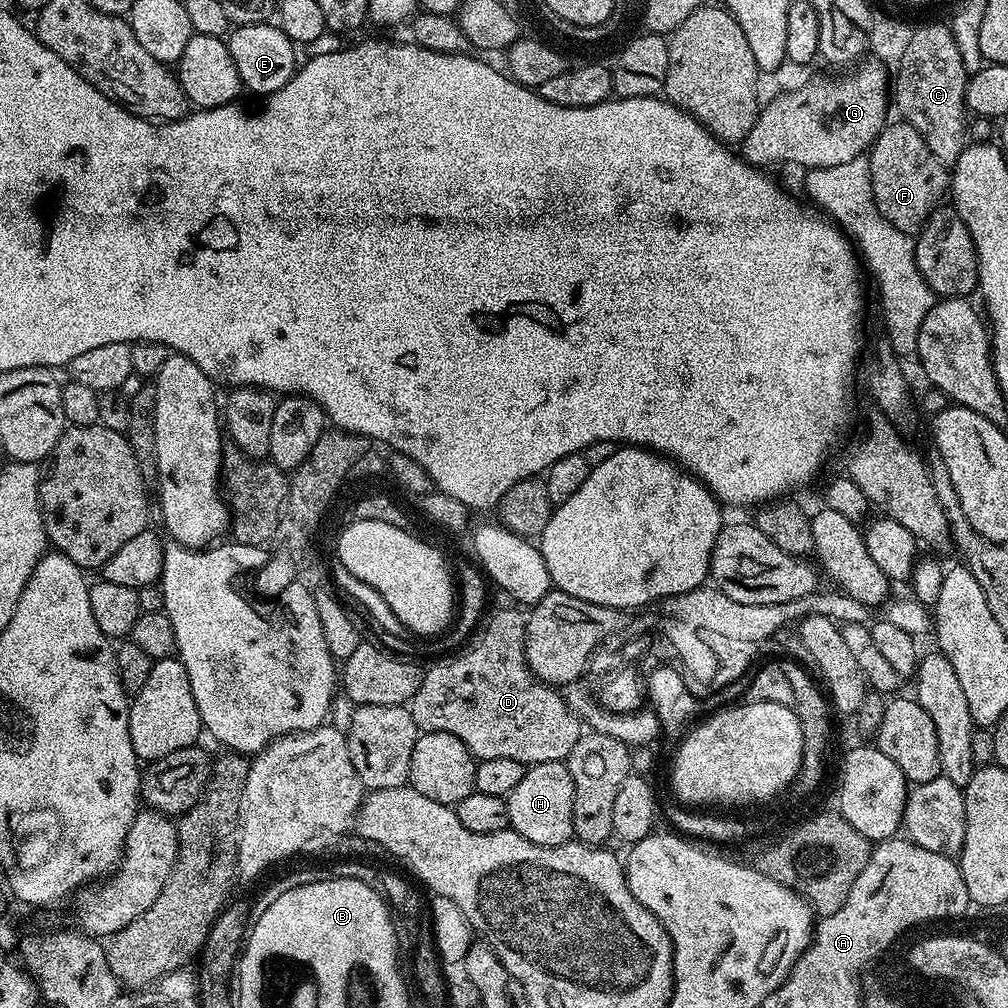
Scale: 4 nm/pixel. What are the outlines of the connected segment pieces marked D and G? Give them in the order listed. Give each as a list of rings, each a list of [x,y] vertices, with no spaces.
[[[500,608],[493,614],[492,620],[496,623],[496,632],[477,631],[459,650],[445,655],[443,658],[436,658],[432,665],[424,668],[422,686],[418,686],[418,694],[410,702],[410,709],[413,720],[420,732],[445,732],[454,734],[458,742],[462,742],[472,751],[472,755],[477,761],[486,758],[514,758],[514,762],[522,762],[525,766],[541,764],[542,762],[554,762],[555,760],[567,761],[570,750],[574,750],[574,742],[582,735],[582,721],[575,712],[568,706],[567,699],[559,696],[557,689],[551,684],[544,684],[530,670],[528,659],[526,658],[526,638],[524,637],[524,626],[526,623],[523,615],[519,616],[512,608]]]
[[[875,58],[869,61],[841,80],[820,76],[793,92],[774,97],[769,104],[767,101],[750,126],[750,134],[739,141],[739,155],[761,170],[767,169],[767,164],[801,164],[802,169],[809,170],[863,157],[884,129],[888,108],[890,112],[889,69]]]

